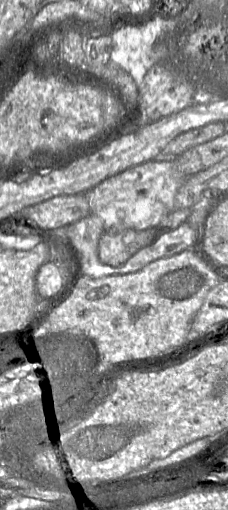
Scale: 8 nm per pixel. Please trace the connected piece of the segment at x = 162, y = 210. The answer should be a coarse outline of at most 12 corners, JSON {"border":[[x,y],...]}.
{"border":[[178,157],[87,191],[105,234],[156,228],[186,181]]}

